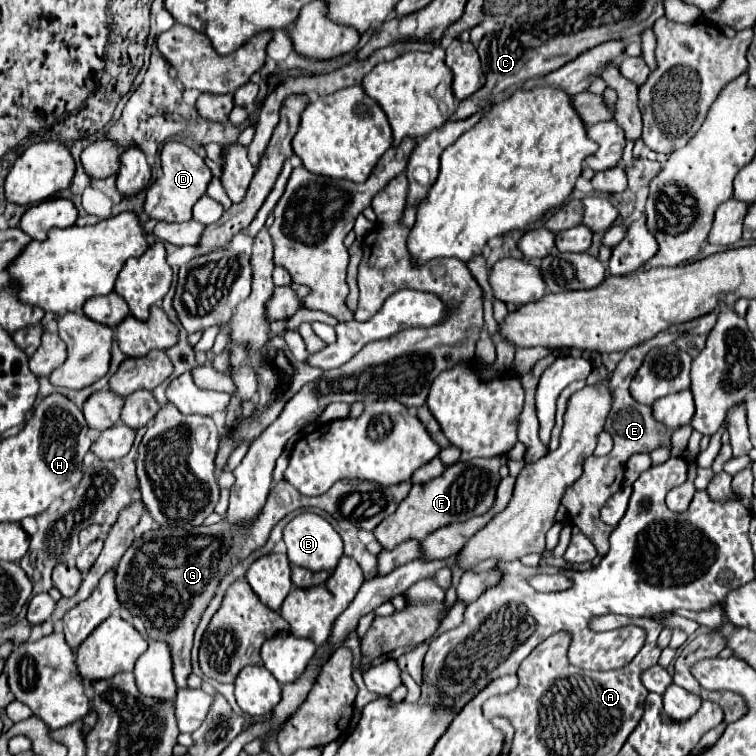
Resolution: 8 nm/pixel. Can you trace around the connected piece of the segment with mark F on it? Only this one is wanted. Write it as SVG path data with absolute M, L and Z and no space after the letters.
M473 458L469 462L455 462L445 472L425 484L413 484L409 496L399 504L397 512L385 518L373 532L385 550L393 550L405 540L421 540L437 528L465 522L473 516L483 516L495 502L495 492L501 482L501 458Z

